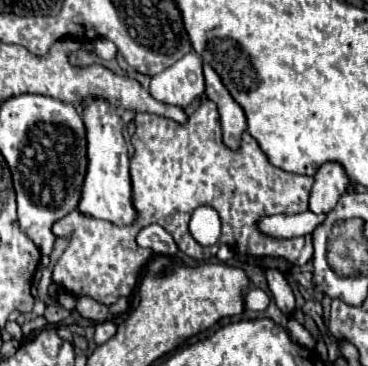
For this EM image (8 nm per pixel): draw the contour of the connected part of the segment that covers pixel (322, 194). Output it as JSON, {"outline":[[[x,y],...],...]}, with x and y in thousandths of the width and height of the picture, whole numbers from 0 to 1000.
{"outline":[[[886,443],[864,459],[853,481],[853,508],[842,525],[842,579],[870,585],[870,579],[897,579],[929,530],[951,519],[957,497],[918,443]]]}

